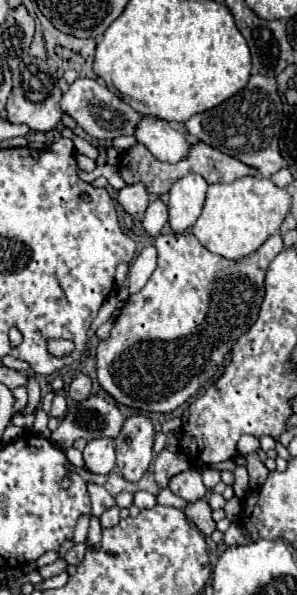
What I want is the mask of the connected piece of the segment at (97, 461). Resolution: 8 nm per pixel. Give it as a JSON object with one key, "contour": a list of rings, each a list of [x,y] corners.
{"contour":[[[110,438],[90,440],[84,448],[84,462],[86,462],[86,468],[94,474],[108,474],[116,464],[114,440]]]}

